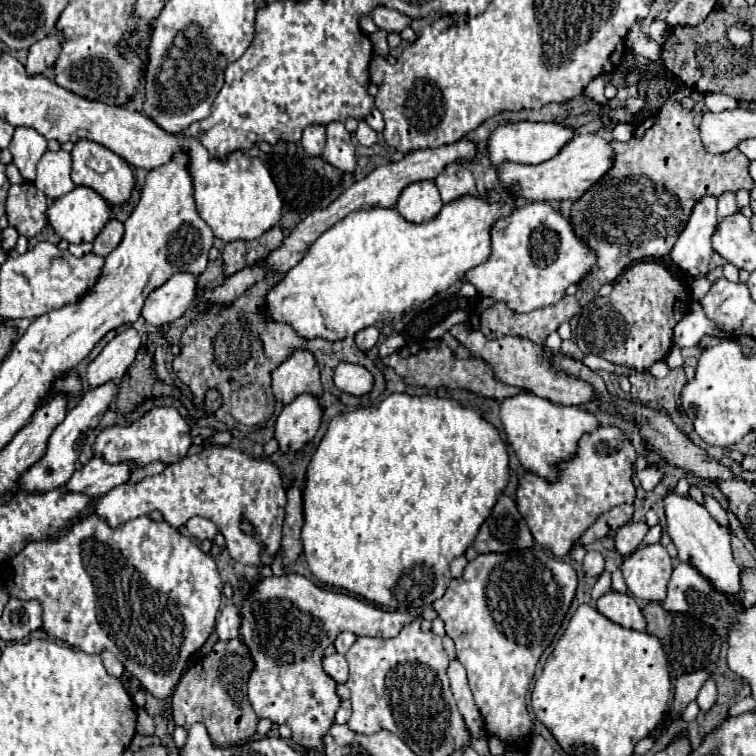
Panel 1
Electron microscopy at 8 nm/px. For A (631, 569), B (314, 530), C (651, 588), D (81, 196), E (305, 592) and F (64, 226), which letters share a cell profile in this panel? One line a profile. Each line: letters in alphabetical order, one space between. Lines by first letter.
A C
B
D F
E

